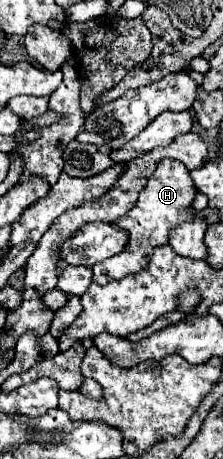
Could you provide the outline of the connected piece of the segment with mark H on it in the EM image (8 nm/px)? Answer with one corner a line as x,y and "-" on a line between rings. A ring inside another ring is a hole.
162,159
156,165
154,175
146,181
144,189
138,195
138,201
134,203
134,207
118,217
112,225
118,229
124,229
128,233
128,243
124,247
122,253
118,253
116,257
110,257
98,265
92,267
94,271
94,281
96,283
108,283
108,281
116,281
122,279
130,273
138,273
142,271
142,267
146,267
146,263
150,261
150,251
154,251
154,247
168,243
168,233
170,227
192,219
194,215
190,213
190,203
194,199
194,191
192,191
192,177
190,171
174,159

